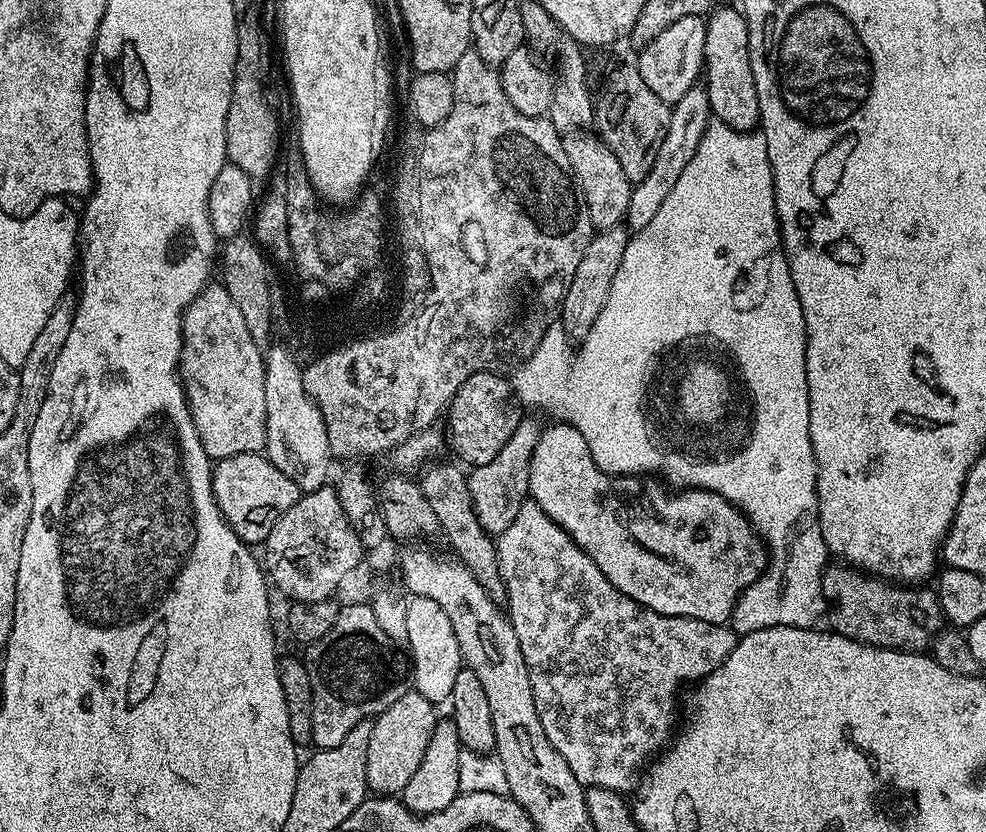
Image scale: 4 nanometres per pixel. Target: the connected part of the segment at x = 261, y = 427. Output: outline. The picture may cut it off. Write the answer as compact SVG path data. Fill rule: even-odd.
M209 283L184 309L184 331L178 375L188 397L188 408L198 430L198 438L213 461L225 460L234 454L263 453L266 448L266 382L265 353L254 342L242 313L224 289L223 283Z

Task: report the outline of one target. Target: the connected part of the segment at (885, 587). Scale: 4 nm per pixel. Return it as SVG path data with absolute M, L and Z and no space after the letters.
M843 562L829 563L824 570L824 577L822 578L822 594L824 595L824 603L826 605L826 620L829 620L831 631L836 632L839 636L845 636L851 640L856 640L859 644L869 644L875 648L893 648L899 652L918 652L923 653L925 649L931 645L932 641L942 631L942 625L945 623L944 611L940 608L940 603L936 600L936 593L928 586L905 586L899 582L889 582L879 578L873 578L858 568L851 567Z

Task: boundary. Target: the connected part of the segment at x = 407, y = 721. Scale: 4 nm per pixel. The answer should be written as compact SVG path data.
M410 690L372 720L370 746L366 750L366 778L373 793L403 793L406 782L414 778L414 770L418 770L426 754L430 734L434 734L438 719L436 710L435 703L428 701L419 692Z

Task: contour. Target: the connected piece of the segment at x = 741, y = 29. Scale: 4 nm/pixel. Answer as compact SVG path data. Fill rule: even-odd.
M721 6L706 20L706 46L702 80L708 90L712 116L739 132L754 132L760 126L758 90L750 66L748 23L739 7Z

